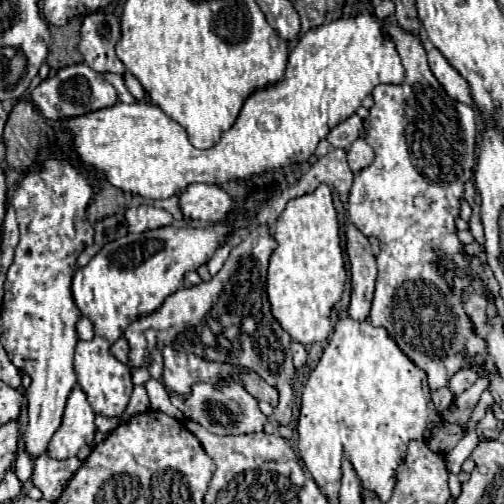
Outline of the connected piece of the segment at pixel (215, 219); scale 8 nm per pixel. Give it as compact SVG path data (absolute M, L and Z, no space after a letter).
M193 183L179 195L179 209L189 221L219 223L235 209L235 199L217 185Z

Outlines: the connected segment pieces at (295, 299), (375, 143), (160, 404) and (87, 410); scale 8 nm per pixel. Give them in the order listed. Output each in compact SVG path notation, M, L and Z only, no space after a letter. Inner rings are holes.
M321 183L313 193L291 199L277 219L273 237L277 239L277 249L267 271L267 295L273 315L293 341L303 345L321 343L333 329L331 309L339 303L347 281L331 189Z
M387 23L385 27L393 39L395 39L395 45L397 45L397 51L399 51L399 57L403 61L403 67L405 67L405 83L403 85L379 85L375 87L373 91L373 99L375 99L375 105L369 109L371 113L371 121L369 121L369 131L367 131L367 137L365 141L373 147L375 151L375 161L365 167L359 175L355 175L355 181L353 181L353 187L351 187L351 193L349 193L349 221L365 235L365 237L377 237L379 241L379 255L377 255L377 267L379 267L379 275L377 275L377 285L375 285L375 297L373 297L373 307L371 307L371 313L369 313L369 321L373 327L383 327L389 337L399 345L399 349L419 367L427 373L429 377L429 389L431 391L437 391L439 387L445 387L451 379L451 375L455 375L457 371L469 367L473 369L477 375L483 375L483 365L481 363L475 363L473 359L477 355L481 355L483 359L487 359L487 343L483 337L479 337L475 331L473 331L473 323L471 319L467 317L465 313L465 301L467 301L467 293L465 291L459 291L455 289L451 283L455 277L463 277L467 273L467 267L469 267L469 257L465 255L465 245L459 241L457 237L457 227L455 227L455 219L459 217L459 209L461 209L461 199L463 199L463 185L473 177L473 167L477 163L477 153L475 153L475 137L477 137L477 119L475 119L475 111L455 99L451 99L443 87L439 85L439 81L435 79L435 75L431 73L429 65L427 65L427 53L419 41L419 37L403 31L397 23ZM441 255L445 255L453 265L455 269L447 269L443 267L441 263Z
M149 379L145 383L145 389L147 389L147 395L149 395L149 401L151 401L153 409L163 411L163 413L167 413L167 415L183 421L183 413L175 405L171 405L169 395L167 395L167 391L165 391L165 387L161 383L157 383L155 379Z
M79 385L73 387L67 407L63 413L63 423L49 443L49 455L53 459L67 459L79 453L81 447L93 443L95 437L95 413L87 403L87 395Z

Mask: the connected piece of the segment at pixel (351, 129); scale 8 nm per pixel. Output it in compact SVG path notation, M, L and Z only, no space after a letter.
M351 115L349 119L341 121L337 127L333 127L327 133L327 141L333 147L341 147L341 149L349 149L351 143L359 137L359 131L363 127L363 121L359 119L359 115Z

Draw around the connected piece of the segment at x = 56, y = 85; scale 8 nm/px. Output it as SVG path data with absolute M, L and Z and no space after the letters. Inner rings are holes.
M85 63L59 69L55 75L47 77L37 89L33 89L31 97L33 97L35 105L39 105L43 115L47 119L53 119L53 121L57 121L61 117L85 115L85 113L91 113L91 111L97 111L97 109L103 109L103 107L111 107L111 105L117 103L117 93L113 89L113 85L107 83L103 79L103 75L95 73Z

